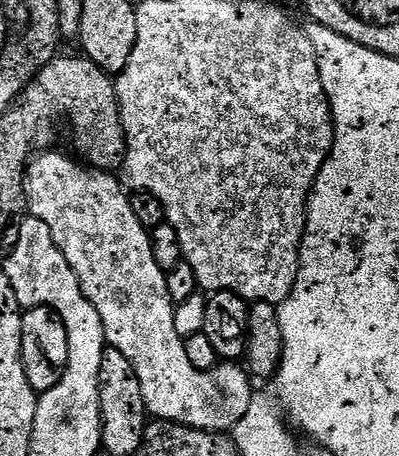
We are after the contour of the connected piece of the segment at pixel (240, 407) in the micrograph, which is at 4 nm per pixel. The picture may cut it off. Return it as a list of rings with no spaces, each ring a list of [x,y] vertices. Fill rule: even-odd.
[[[39,152],[30,158],[30,164],[26,167],[29,216],[48,223],[48,231],[52,231],[56,247],[60,247],[64,259],[68,259],[88,303],[96,307],[96,315],[100,315],[104,323],[107,346],[120,351],[120,355],[132,363],[136,379],[140,379],[147,414],[159,421],[185,425],[187,429],[202,429],[206,433],[232,431],[236,423],[248,415],[248,407],[256,392],[255,386],[250,386],[252,378],[249,372],[238,363],[219,363],[215,369],[208,371],[192,367],[186,342],[176,331],[173,318],[176,304],[169,295],[167,270],[156,263],[150,242],[151,230],[145,229],[140,219],[136,219],[130,193],[122,190],[123,182],[118,182],[113,172],[99,171],[85,164],[77,165],[72,158],[54,152]]]

